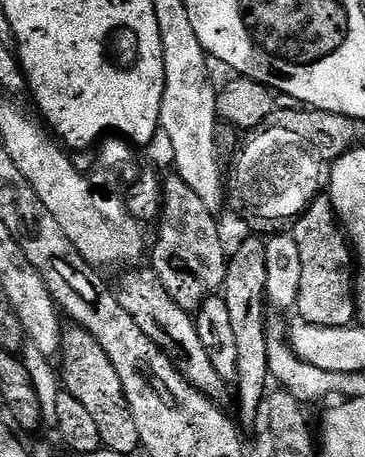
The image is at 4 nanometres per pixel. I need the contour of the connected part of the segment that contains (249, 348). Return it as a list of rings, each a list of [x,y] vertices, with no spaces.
[[[245,239],[237,248],[232,248],[225,268],[225,285],[223,298],[227,305],[231,326],[235,332],[235,345],[239,352],[239,373],[235,390],[237,390],[237,407],[241,410],[242,424],[249,423],[257,414],[262,414],[263,404],[267,399],[267,388],[271,383],[269,358],[267,357],[267,249],[266,240]]]

